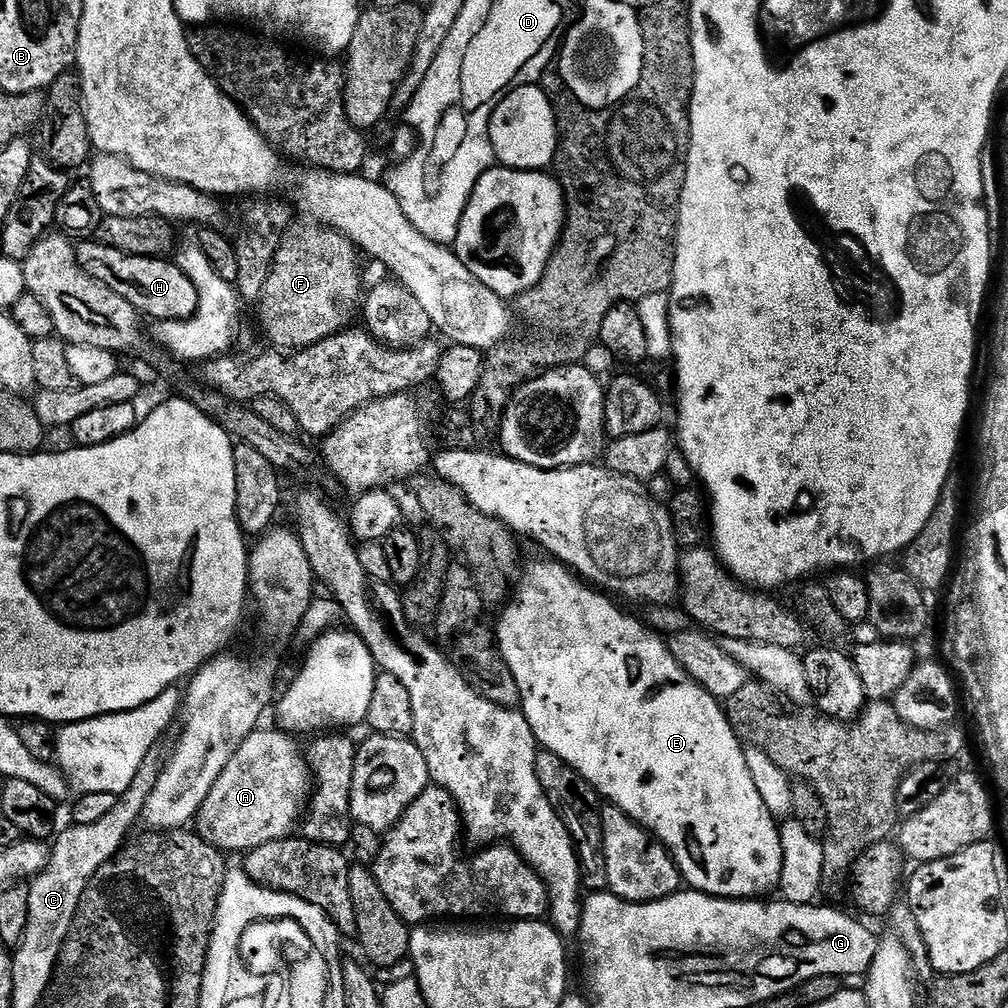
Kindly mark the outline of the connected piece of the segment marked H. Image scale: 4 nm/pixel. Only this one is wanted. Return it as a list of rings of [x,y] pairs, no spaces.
[[[84,240],[77,245],[76,257],[84,270],[96,280],[103,282],[113,292],[123,296],[143,315],[150,315],[158,322],[165,320],[188,320],[196,315],[200,305],[197,287],[189,276],[173,261],[163,257],[136,257],[126,255],[116,248],[97,240]]]

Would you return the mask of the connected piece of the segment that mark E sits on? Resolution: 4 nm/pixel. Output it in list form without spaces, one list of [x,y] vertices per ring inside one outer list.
[[[555,558],[543,559],[534,561],[532,565],[529,563],[523,569],[515,585],[514,595],[499,613],[500,629],[496,632],[497,637],[495,636],[501,655],[513,671],[513,678],[520,691],[522,711],[534,730],[537,745],[558,754],[558,758],[565,760],[581,778],[587,780],[603,799],[605,796],[609,805],[625,812],[629,820],[639,824],[641,828],[647,828],[671,852],[672,859],[680,867],[683,883],[689,889],[704,892],[707,896],[719,896],[721,901],[751,900],[763,897],[763,892],[768,892],[771,888],[775,889],[780,882],[784,858],[778,820],[766,806],[762,794],[758,794],[758,786],[752,777],[749,753],[735,737],[723,703],[705,685],[703,688],[698,681],[692,680],[696,678],[676,661],[661,633],[649,627],[643,619],[640,621],[627,616],[614,601],[607,600],[602,593],[587,588],[568,569],[571,567],[567,563]]]

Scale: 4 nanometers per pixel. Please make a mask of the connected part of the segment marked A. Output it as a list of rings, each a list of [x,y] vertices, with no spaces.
[[[273,730],[251,732],[238,746],[200,808],[198,831],[225,854],[247,854],[266,842],[286,840],[297,831],[314,792],[314,779],[295,735]]]

